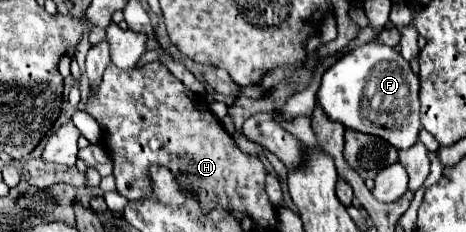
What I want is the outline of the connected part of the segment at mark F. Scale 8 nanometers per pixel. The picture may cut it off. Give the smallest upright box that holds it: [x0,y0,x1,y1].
[316,41,422,151]

